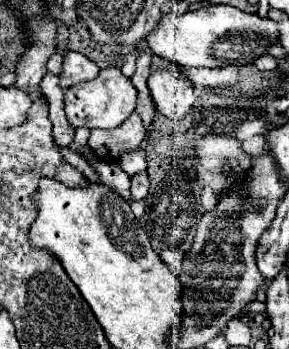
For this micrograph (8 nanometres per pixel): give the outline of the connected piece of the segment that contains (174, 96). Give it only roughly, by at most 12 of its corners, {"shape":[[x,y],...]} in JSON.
{"shape":[[151,73],[147,85],[157,111],[181,121],[195,89],[183,75]]}

